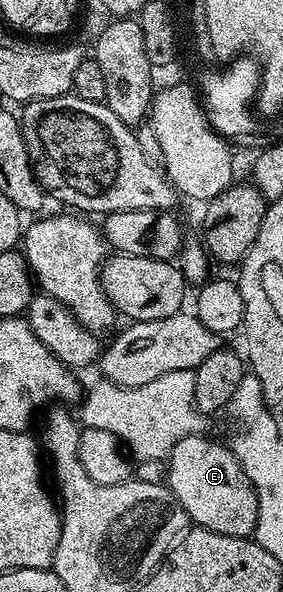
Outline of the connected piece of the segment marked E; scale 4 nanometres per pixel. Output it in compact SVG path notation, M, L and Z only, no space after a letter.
M207 434L184 435L168 452L166 486L178 497L182 509L197 527L230 537L248 537L256 530L258 497L250 477L234 457L231 446L207 439Z

